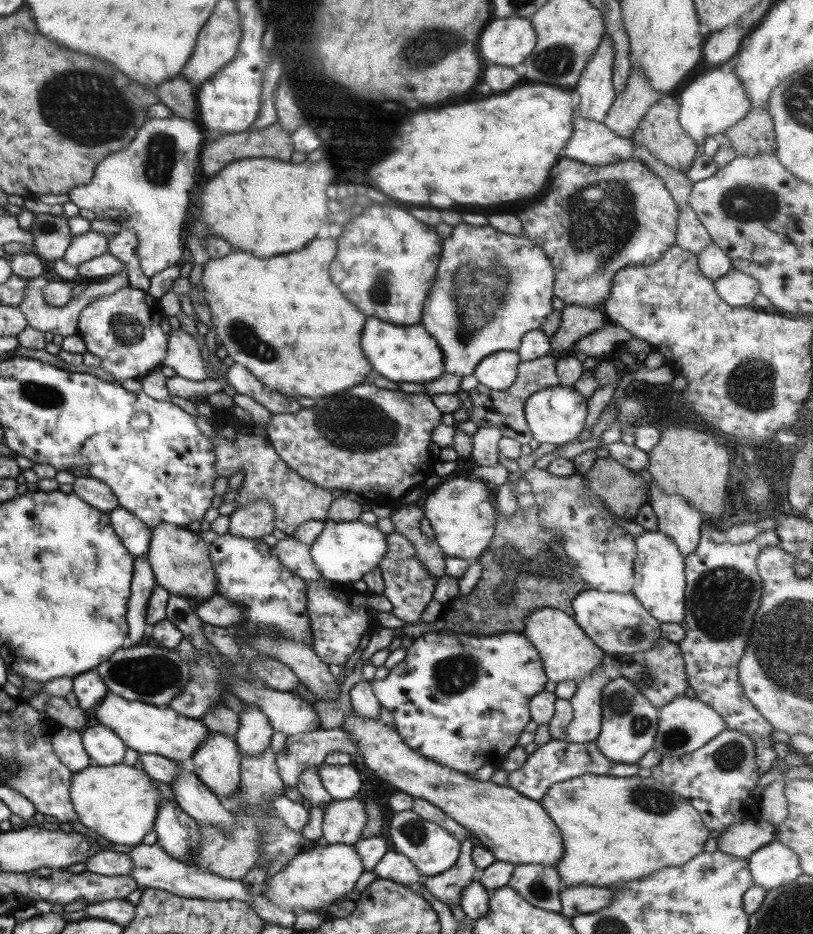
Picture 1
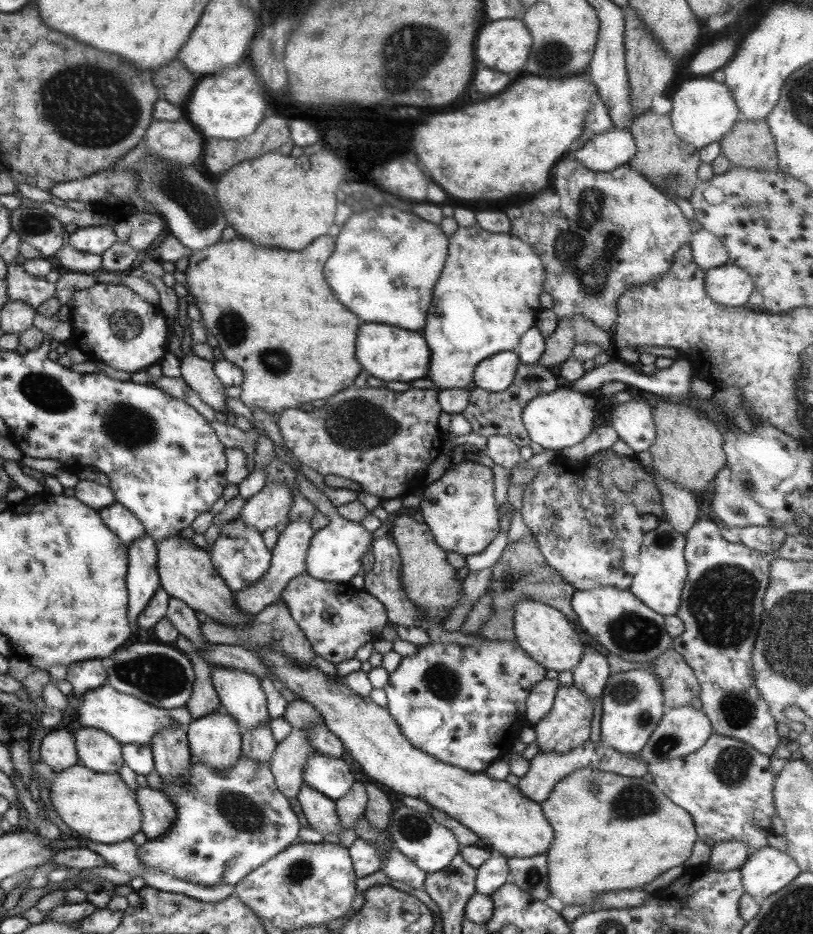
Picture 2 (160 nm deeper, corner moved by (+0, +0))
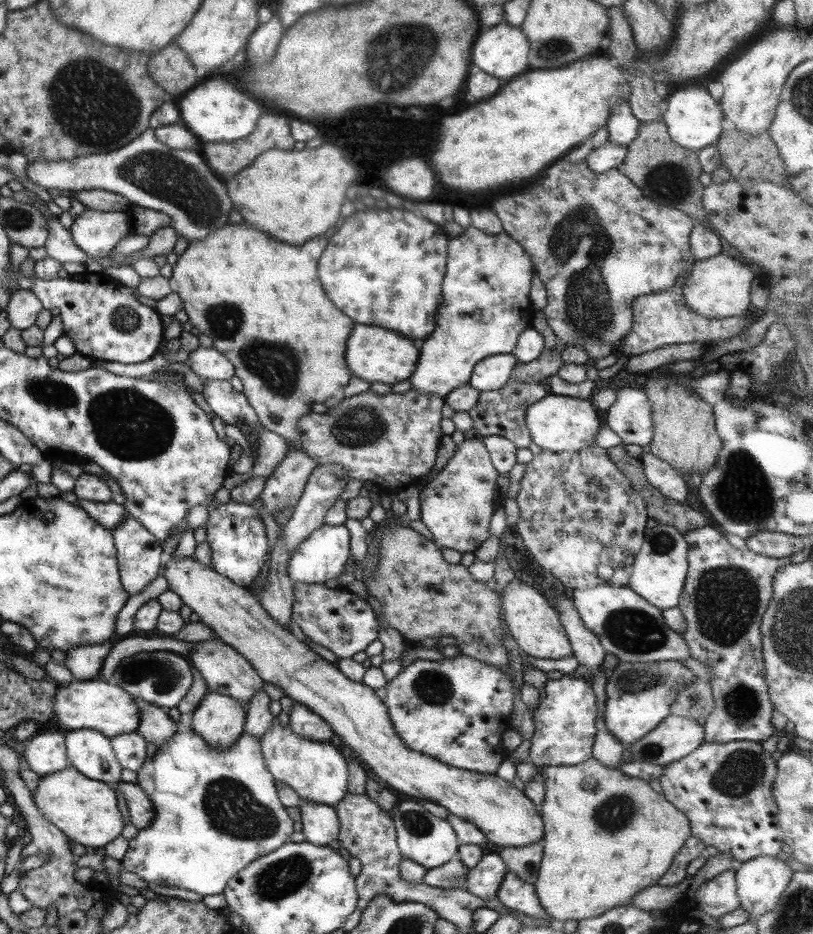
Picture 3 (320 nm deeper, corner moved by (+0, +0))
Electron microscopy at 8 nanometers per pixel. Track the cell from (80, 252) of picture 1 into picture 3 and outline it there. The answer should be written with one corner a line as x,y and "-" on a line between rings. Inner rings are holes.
85,208
73,219
68,232
75,246
87,256
103,258
130,234
127,222
127,212
99,212

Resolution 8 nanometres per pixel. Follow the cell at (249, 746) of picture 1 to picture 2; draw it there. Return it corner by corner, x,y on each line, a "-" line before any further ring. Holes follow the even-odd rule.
210,668
212,688
222,712
231,716
241,731
253,730
270,721
259,679
243,670

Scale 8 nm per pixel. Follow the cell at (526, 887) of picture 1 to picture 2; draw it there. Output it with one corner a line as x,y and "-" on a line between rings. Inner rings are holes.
546,853
525,858
506,859
507,882
540,901
548,897
546,883

